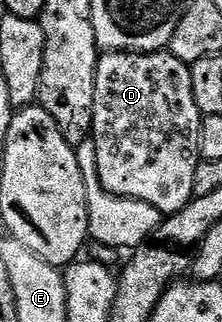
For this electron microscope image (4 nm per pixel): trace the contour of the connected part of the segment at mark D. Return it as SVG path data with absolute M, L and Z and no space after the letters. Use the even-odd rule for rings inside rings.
M167 49L150 50L141 52L138 50L110 50L101 53L98 60L98 68L94 76L94 116L92 117L91 142L97 150L98 179L104 192L116 197L133 198L136 201L152 205L163 216L178 212L186 208L193 200L194 172L198 172L198 164L202 161L200 157L200 124L202 115L198 104L194 100L194 84L192 83L192 68L189 63L178 60Z

